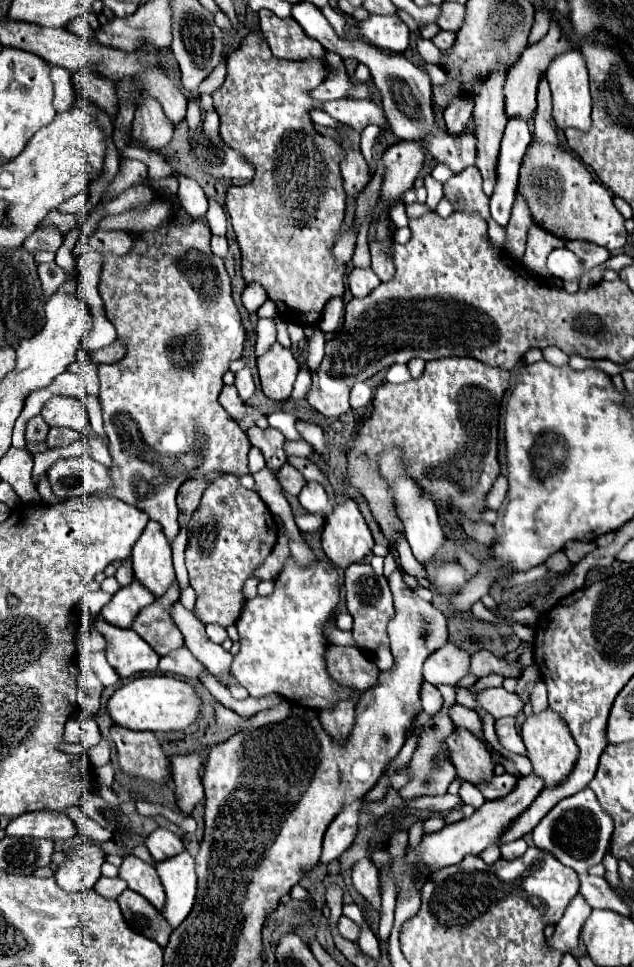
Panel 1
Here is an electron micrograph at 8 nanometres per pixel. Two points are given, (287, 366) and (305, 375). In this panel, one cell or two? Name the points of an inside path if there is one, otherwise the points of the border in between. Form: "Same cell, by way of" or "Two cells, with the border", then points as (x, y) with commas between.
Two cells, with the border (285, 401), (286, 399), (290, 398), (293, 392), (294, 383), (296, 381), (299, 370)

